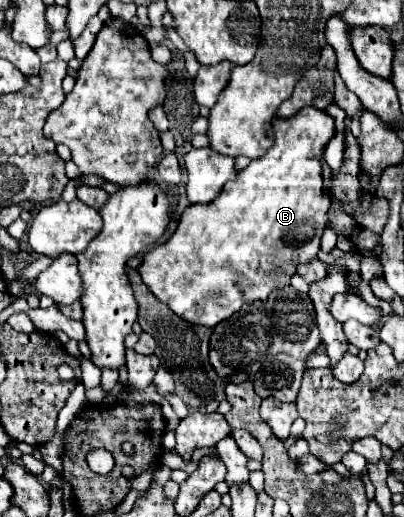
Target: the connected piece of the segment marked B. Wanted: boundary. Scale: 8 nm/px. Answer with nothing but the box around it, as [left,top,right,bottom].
[137,107,333,327]

